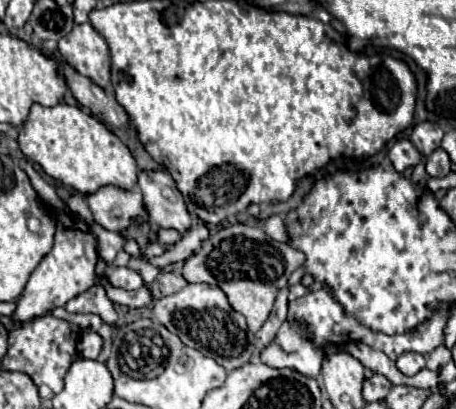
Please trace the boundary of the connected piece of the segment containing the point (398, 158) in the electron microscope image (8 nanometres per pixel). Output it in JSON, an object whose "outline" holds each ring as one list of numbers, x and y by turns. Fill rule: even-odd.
{"outline":[[398,139,388,151,388,159,398,173,404,173,406,169,416,167,424,157,418,153,418,149,408,139]]}

